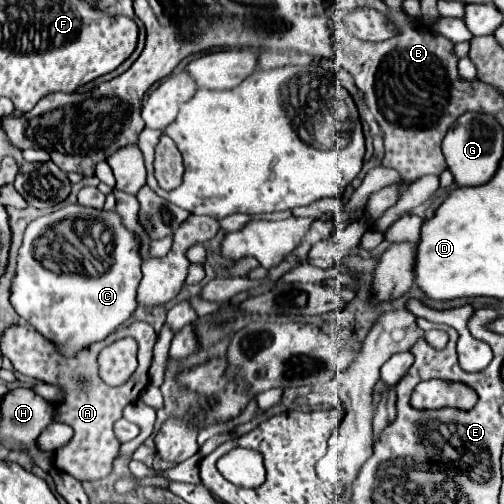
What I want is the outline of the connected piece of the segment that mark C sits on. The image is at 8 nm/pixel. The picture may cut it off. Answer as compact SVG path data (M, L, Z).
M68 204L28 224L18 252L16 274L10 284L10 304L42 336L56 342L60 352L74 356L80 348L104 340L136 310L136 288L142 280L140 266L140 240L122 224L122 218L114 210L94 210L80 204Z

